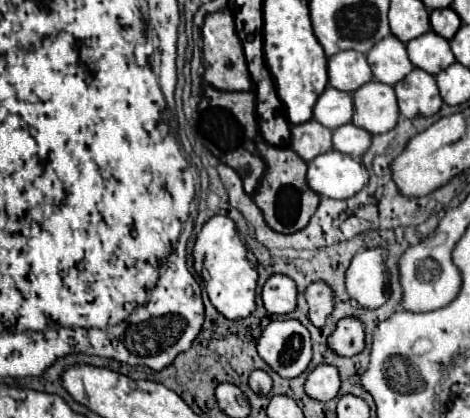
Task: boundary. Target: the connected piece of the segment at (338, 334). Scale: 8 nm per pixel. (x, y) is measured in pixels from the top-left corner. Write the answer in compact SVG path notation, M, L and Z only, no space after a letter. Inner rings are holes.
M345 317L329 337L329 347L341 357L353 357L365 349L365 325L357 317Z

